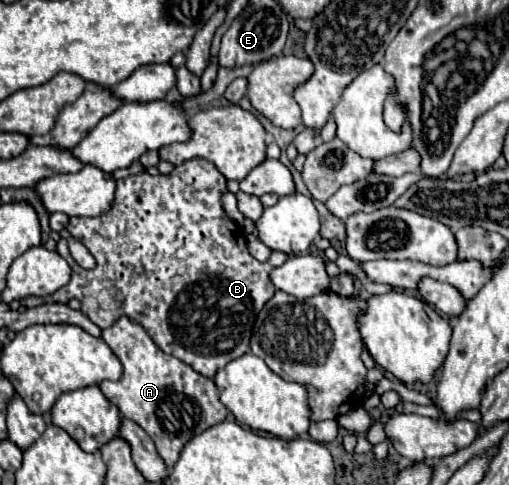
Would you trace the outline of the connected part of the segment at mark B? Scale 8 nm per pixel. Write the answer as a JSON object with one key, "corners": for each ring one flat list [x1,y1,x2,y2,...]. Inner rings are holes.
{"corners":[[189,159,177,165,169,175,139,173,119,179,109,211,99,217,71,217,67,225,67,231,97,259,97,267,93,271,79,267,69,253,67,241,59,239,57,253,67,259,73,269,69,283,47,297,25,297,21,305,35,307,43,301,69,303,71,299,79,299,81,311,101,329,111,327,125,315,133,323,143,325,155,345,165,353,181,359,197,373,213,377,229,361,249,353,249,337,257,313,275,293,269,271,289,259,281,251,273,251,265,263,251,257,243,227,235,225,223,209,223,193,227,193,227,179,205,159]]}

